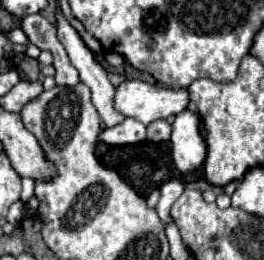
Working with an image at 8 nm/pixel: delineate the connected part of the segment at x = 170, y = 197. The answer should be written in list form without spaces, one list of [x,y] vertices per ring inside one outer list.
[[[169,179],[161,185],[161,199],[159,199],[159,205],[157,205],[157,213],[159,213],[163,223],[173,221],[171,215],[169,215],[169,209],[181,193],[183,193],[183,183],[179,179]]]

